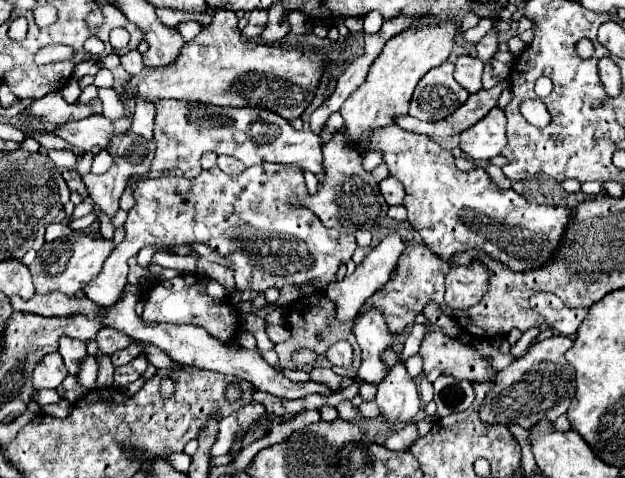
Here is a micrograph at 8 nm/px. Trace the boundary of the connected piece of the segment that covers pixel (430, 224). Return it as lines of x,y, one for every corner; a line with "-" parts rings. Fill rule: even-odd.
393,126
377,130
373,138
367,138
361,142
361,148
367,152
381,150
383,162
391,170
391,174
403,184
405,188
405,208
409,212
411,226
421,234
423,242
441,258
449,260
451,252
465,250
465,248
483,248
491,258
507,264
513,270
529,270
543,266
559,246
561,234
565,230
565,224
571,216
571,210
565,206
539,206
527,202
521,194
515,190
503,190
499,188
491,176
485,172
485,168
473,168
471,172
463,172
455,166
453,152
441,148
441,144
433,142
429,136
413,134
407,130

